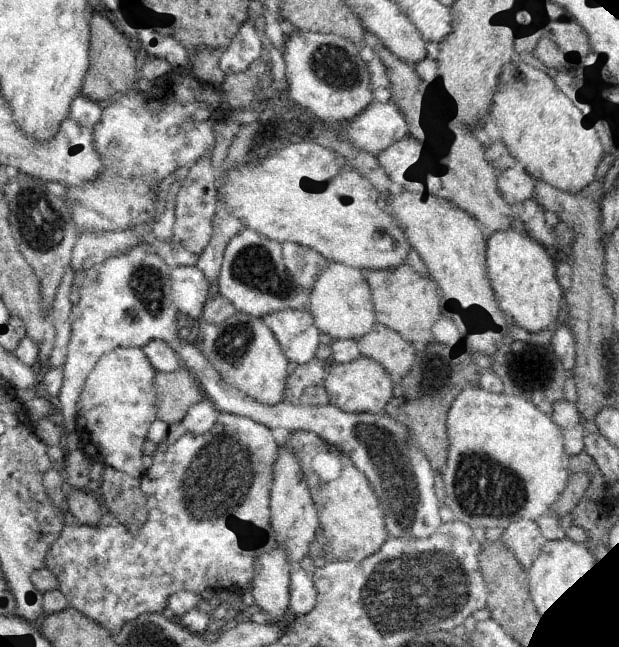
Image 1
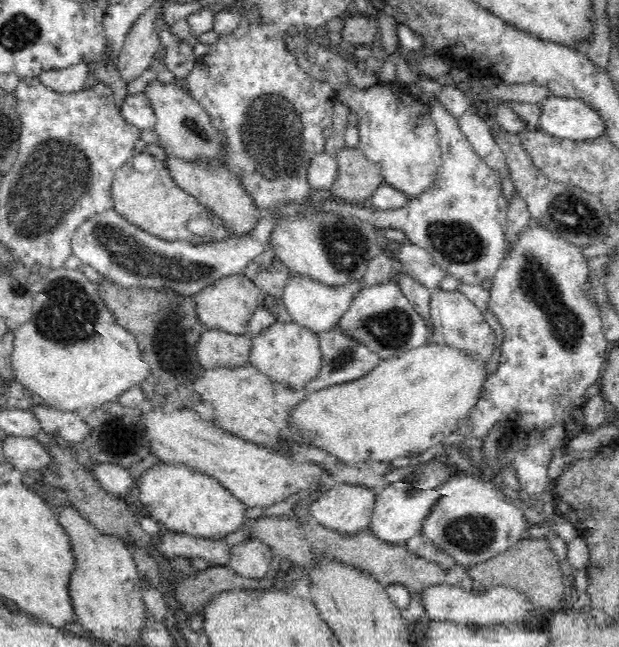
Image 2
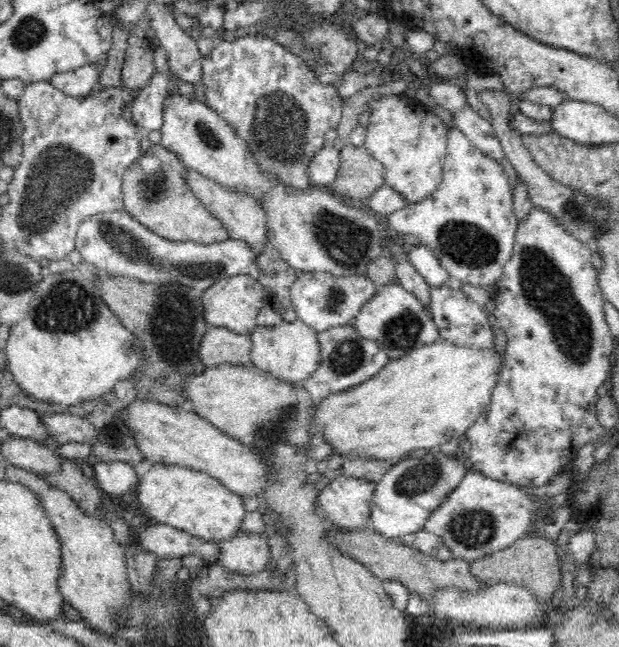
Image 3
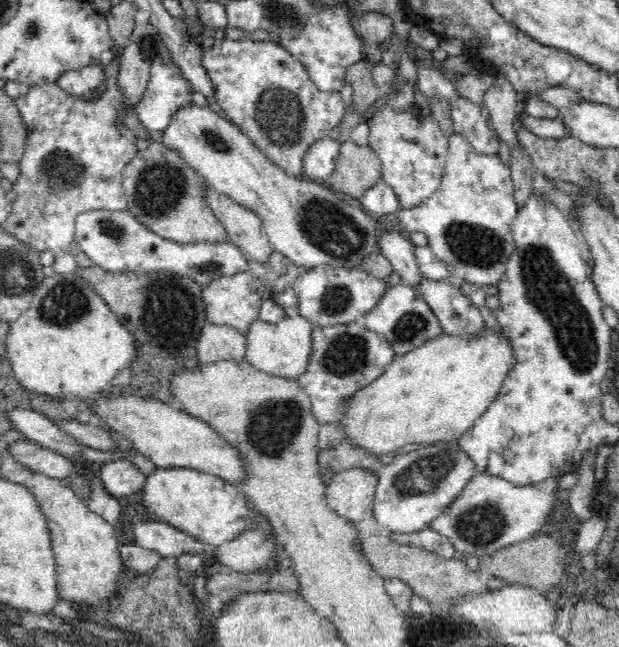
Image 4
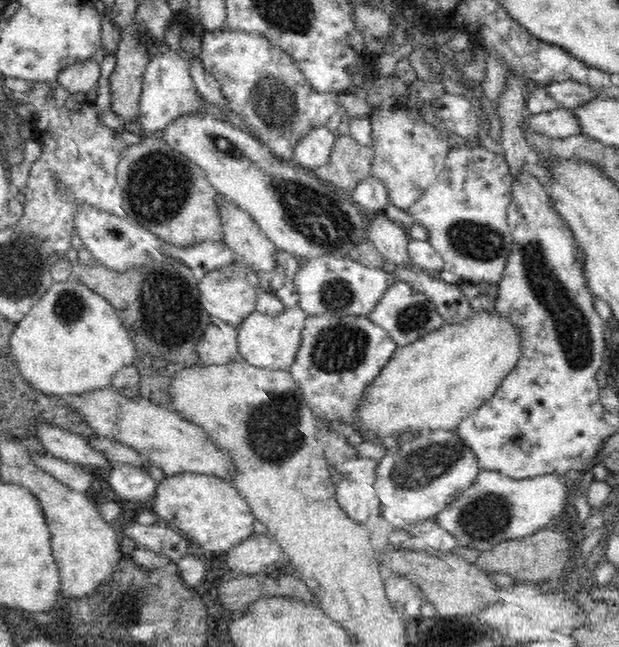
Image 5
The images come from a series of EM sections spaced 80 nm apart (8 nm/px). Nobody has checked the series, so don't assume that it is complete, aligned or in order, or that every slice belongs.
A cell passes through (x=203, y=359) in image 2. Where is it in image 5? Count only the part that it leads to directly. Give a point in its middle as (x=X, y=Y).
(x=218, y=345)

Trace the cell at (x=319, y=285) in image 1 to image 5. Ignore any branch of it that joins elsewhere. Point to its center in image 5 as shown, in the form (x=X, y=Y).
(x=265, y=341)

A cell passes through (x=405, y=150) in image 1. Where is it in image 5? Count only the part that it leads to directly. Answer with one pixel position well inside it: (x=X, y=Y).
(x=359, y=492)

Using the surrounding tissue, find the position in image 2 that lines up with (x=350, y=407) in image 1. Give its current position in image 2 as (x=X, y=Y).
(x=219, y=285)

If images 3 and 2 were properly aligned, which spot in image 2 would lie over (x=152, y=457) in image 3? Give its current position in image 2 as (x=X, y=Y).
(x=157, y=459)

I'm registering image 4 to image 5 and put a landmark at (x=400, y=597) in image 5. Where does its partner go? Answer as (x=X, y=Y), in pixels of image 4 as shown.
(x=396, y=593)

